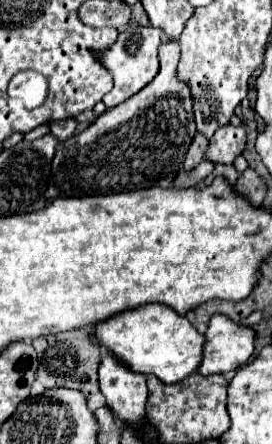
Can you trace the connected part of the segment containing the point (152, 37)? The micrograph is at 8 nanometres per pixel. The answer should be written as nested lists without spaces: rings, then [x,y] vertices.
[[[127,27],[125,31],[119,33],[115,45],[97,51],[99,63],[113,75],[115,87],[103,97],[105,107],[115,107],[121,101],[129,99],[137,91],[141,91],[159,71],[159,59],[157,59],[157,49],[163,41],[163,31],[157,27]]]

